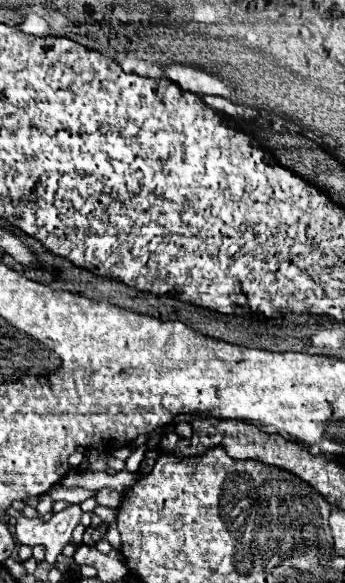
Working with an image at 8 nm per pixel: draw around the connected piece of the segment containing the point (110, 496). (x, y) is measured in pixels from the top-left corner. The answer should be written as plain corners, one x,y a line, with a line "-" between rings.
102,488
102,490
98,490
98,492
96,492
96,500
98,500
98,504
102,504
102,506
116,508
116,506
120,504
122,496
120,496
114,488

